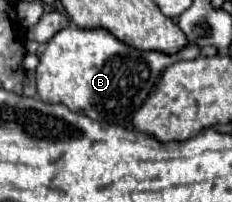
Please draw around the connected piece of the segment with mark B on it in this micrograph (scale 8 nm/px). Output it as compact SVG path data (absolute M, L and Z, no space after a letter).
M65 27L61 29L47 45L37 65L37 95L45 103L61 103L69 107L75 113L83 113L95 121L129 127L133 113L141 107L141 103L147 99L151 89L155 87L161 71L181 59L195 59L199 55L197 45L189 45L181 49L177 55L165 55L157 51L139 51L133 49L121 41L117 41L109 31L105 29L77 29L77 27Z

